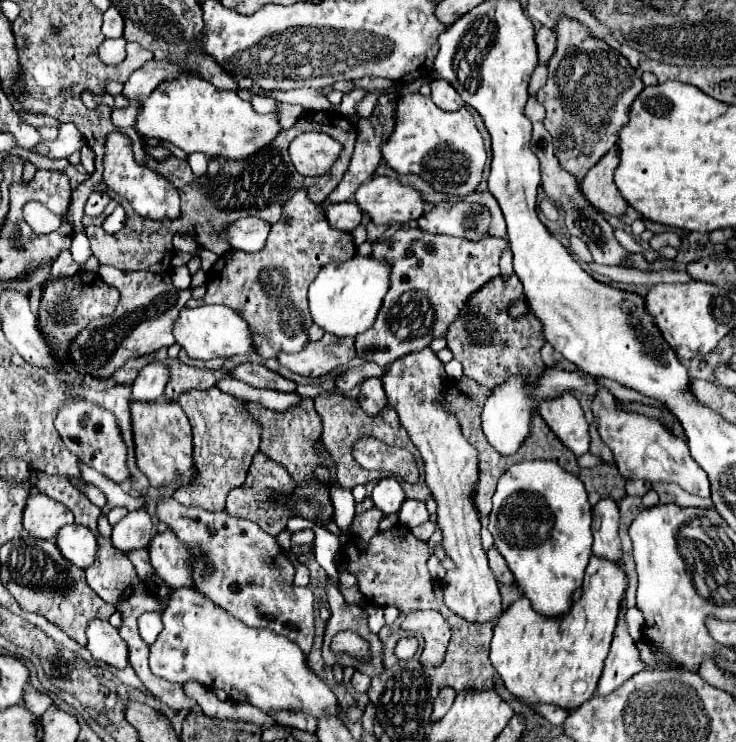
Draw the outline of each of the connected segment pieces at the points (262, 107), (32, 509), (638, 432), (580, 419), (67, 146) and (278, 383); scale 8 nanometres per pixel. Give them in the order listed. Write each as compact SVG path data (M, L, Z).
M254 88L252 92L258 94L258 96L252 98L252 108L254 108L258 114L268 114L268 112L274 112L274 110L276 110L276 102L270 100L270 98L260 96L260 90L258 90L258 88Z
M40 492L28 496L26 508L22 514L22 524L32 536L36 536L40 540L54 540L56 530L60 530L60 526L66 526L72 522L74 522L74 516L64 504L48 498Z
M598 384L598 392L594 394L592 412L598 426L598 434L602 442L612 450L616 466L626 480L676 482L690 494L696 494L700 498L710 496L708 476L704 474L704 470L700 470L700 466L696 466L696 462L692 462L686 440L674 436L664 424L660 424L660 420L622 410L614 394L606 390L602 384Z
M562 394L552 402L544 402L544 406L540 406L540 416L562 440L562 444L570 452L574 452L574 456L582 456L588 452L590 448L588 422L574 394Z
M64 124L58 128L58 138L54 142L44 142L36 148L38 154L48 158L68 158L72 152L80 150L84 146L82 134L72 124Z
M250 362L238 364L236 368L228 370L228 374L254 388L270 388L270 390L278 390L278 392L294 392L296 390L296 384L292 380L282 378L280 374L272 372L270 368L266 368L262 364L250 364Z

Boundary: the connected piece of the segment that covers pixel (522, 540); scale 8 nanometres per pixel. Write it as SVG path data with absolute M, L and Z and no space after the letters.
M520 462L510 466L500 478L492 502L494 508L490 512L488 530L492 532L494 546L504 556L522 594L530 600L532 608L546 618L568 614L572 608L572 594L578 586L582 586L584 568L592 556L592 506L588 502L584 484L574 474L568 474L564 468L560 468L556 462Z

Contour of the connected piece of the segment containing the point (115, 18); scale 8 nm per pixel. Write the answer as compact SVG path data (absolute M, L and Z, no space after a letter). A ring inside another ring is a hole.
M110 6L110 8L104 12L102 34L104 34L106 38L120 38L120 36L122 36L122 30L124 30L122 16L120 16L120 12L116 10L116 6Z

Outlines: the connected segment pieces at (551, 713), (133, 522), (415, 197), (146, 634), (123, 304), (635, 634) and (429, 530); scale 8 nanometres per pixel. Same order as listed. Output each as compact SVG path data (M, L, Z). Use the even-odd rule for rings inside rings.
M552 704L536 706L536 710L538 710L540 716L544 716L544 718L546 718L550 724L554 724L554 726L562 726L564 720L566 720L566 716L568 716L566 710L560 710L558 706L552 706Z
M146 510L130 512L122 518L112 530L112 546L114 550L128 554L136 548L146 548L152 538L152 520Z
M372 176L354 194L354 202L376 226L408 224L424 210L420 194L388 176Z
M150 612L150 614L142 614L138 618L138 628L140 628L140 636L142 640L152 646L154 640L158 638L158 634L163 630L162 618L158 612Z
M100 266L100 278L120 290L120 302L112 316L92 320L72 342L68 348L70 362L84 374L94 378L110 378L118 368L124 366L128 358L138 358L144 354L152 354L158 348L168 348L174 344L172 338L172 322L176 314L186 306L192 298L190 290L176 290L170 282L168 274L156 272L124 272L114 266Z
M638 606L628 608L626 622L628 622L628 630L630 630L632 638L634 638L634 640L640 640L640 636L642 636L642 624L644 624L644 618L642 618L642 612L638 610Z
M426 522L426 524L422 524L422 526L412 528L412 534L414 534L416 538L420 538L420 540L428 542L428 540L430 540L430 536L434 534L434 530L436 530L436 524L434 524L434 522Z

